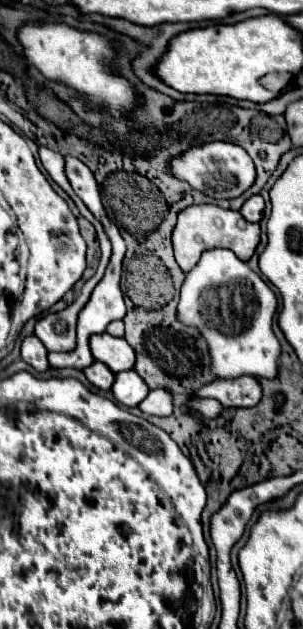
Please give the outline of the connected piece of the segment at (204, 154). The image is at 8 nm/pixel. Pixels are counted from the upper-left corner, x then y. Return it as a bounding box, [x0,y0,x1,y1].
[171,141,257,199]

